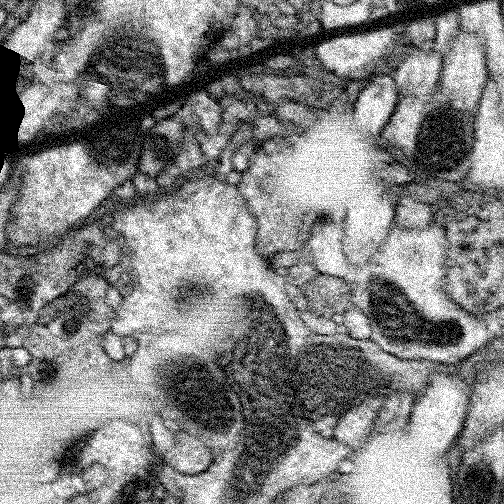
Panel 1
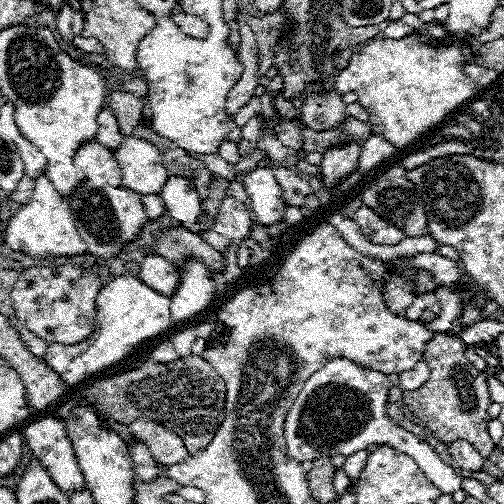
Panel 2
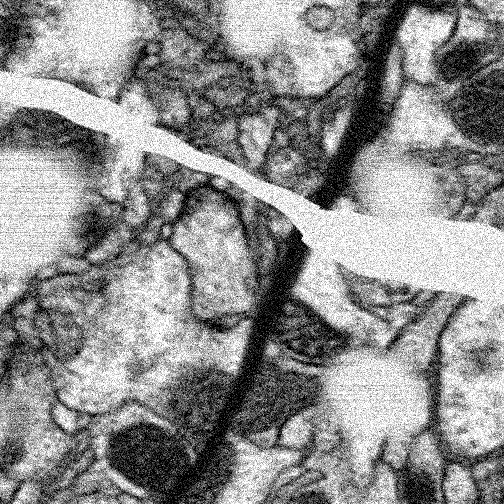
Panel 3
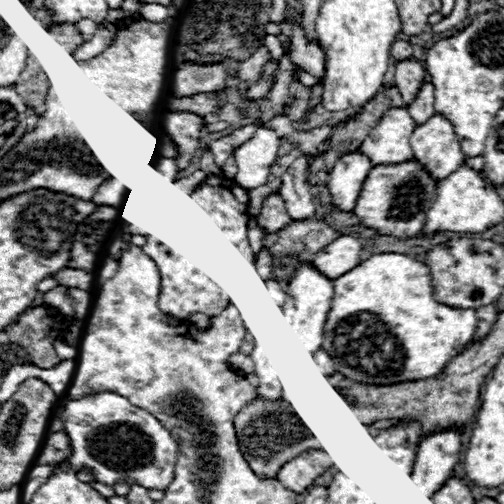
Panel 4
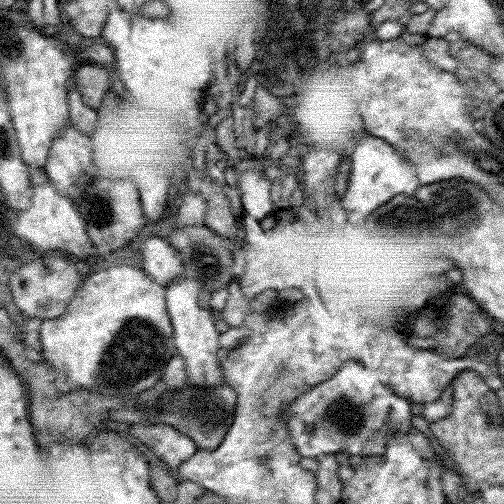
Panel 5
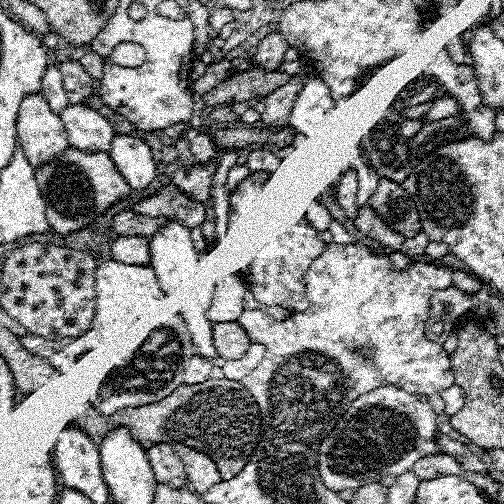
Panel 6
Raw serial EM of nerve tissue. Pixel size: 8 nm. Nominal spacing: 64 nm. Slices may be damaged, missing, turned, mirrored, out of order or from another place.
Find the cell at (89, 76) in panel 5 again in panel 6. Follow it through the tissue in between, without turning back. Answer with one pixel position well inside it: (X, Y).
(76, 83)

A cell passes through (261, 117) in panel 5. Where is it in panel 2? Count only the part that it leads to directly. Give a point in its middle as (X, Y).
(283, 108)

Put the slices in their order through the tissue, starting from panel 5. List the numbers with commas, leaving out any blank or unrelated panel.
5, 4, 2, 3, 6, 1

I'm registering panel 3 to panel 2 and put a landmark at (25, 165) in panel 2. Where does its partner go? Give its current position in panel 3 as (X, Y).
(426, 79)

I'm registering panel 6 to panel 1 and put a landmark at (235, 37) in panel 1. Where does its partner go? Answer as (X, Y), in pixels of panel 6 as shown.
(283, 51)

